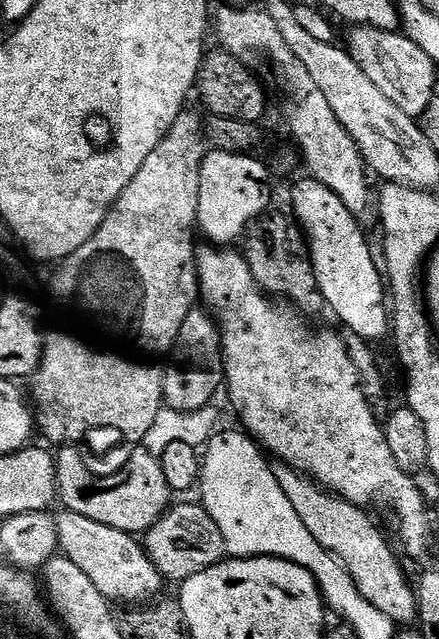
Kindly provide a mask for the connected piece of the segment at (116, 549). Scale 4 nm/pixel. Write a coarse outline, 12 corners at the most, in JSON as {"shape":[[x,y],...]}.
{"shape":[[67,509],[60,551],[116,605],[166,580],[143,542]]}

